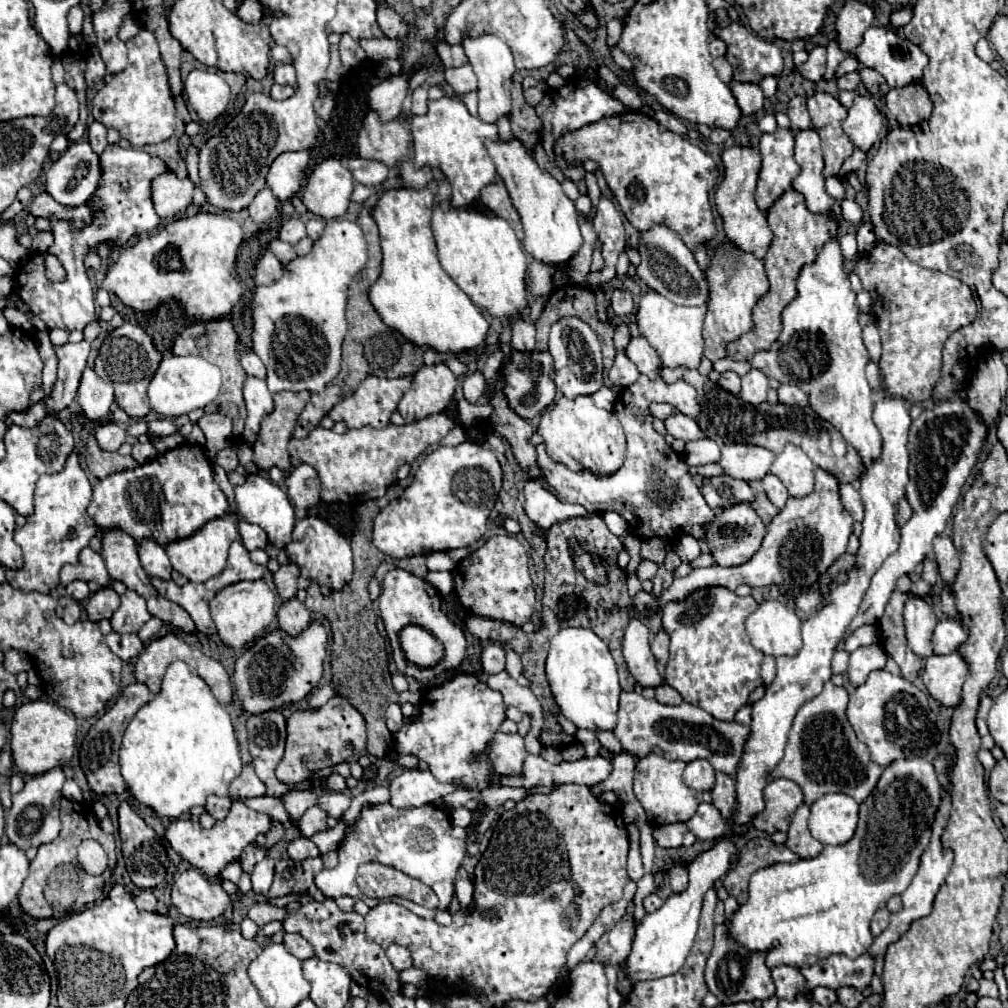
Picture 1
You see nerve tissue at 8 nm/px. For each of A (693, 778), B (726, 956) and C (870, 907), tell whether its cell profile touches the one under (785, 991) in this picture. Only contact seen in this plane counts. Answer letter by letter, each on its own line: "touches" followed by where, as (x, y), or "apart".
A: apart
B: touches (772, 981)
C: touches (786, 965)

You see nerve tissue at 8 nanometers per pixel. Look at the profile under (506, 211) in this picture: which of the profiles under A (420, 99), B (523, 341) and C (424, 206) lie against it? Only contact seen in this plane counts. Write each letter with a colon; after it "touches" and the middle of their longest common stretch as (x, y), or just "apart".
A: apart
B: touches (509, 224)
C: apart

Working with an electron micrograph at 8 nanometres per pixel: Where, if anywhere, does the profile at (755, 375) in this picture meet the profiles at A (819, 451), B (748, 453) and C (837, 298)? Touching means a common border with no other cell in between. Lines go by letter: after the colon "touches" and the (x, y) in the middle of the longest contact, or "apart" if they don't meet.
A: touches (751, 403)
B: apart
C: touches (762, 371)

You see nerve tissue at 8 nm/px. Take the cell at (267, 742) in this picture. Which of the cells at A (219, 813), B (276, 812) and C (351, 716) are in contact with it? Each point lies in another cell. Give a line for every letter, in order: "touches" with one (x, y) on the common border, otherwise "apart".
A: apart
B: touches (272, 795)
C: touches (282, 756)

